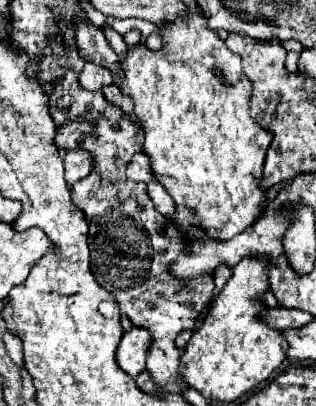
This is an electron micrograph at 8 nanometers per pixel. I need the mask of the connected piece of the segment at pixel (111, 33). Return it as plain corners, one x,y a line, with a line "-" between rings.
107,26
103,29
103,31
107,41
118,55
118,61
123,61
126,54
124,52
127,51
127,45
123,40
123,36
116,32
114,29

